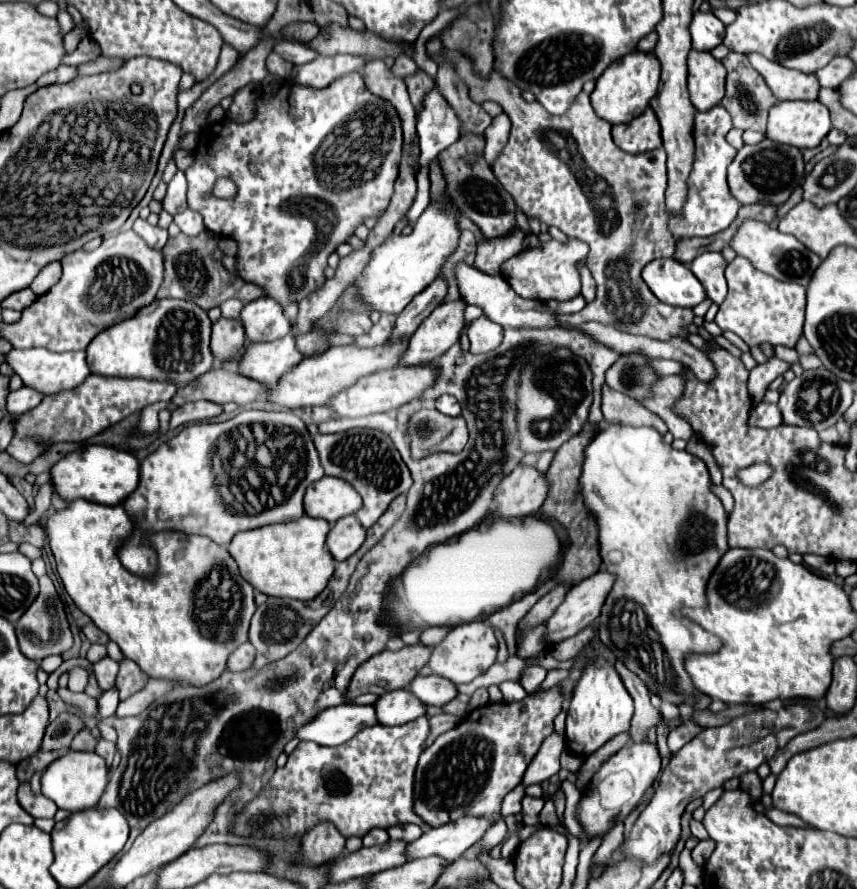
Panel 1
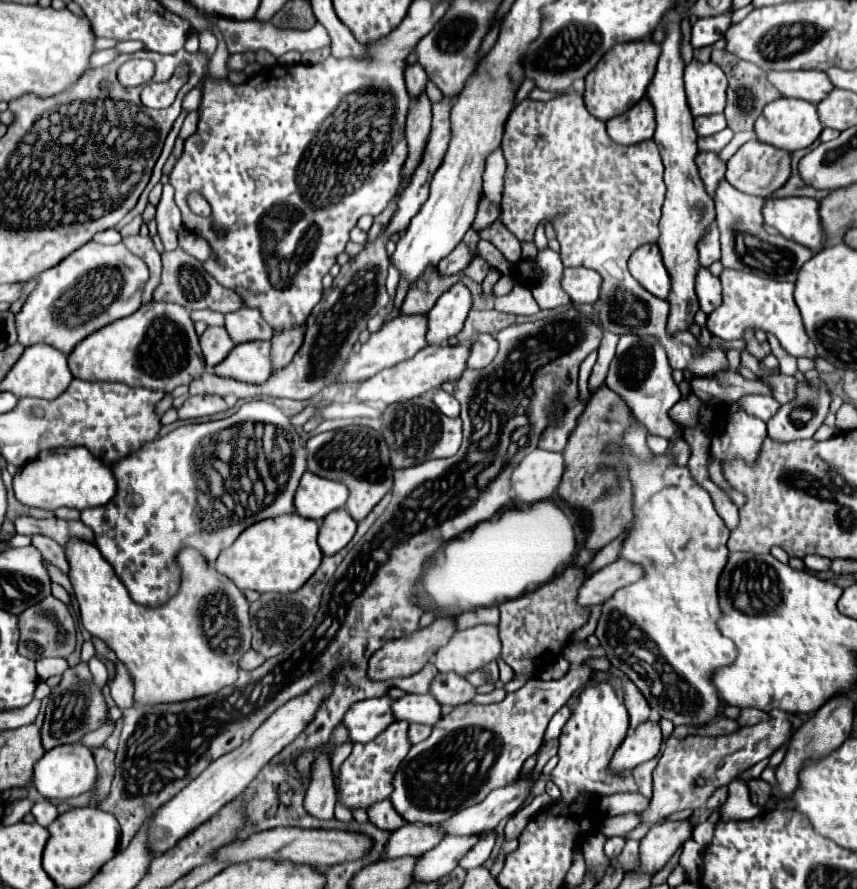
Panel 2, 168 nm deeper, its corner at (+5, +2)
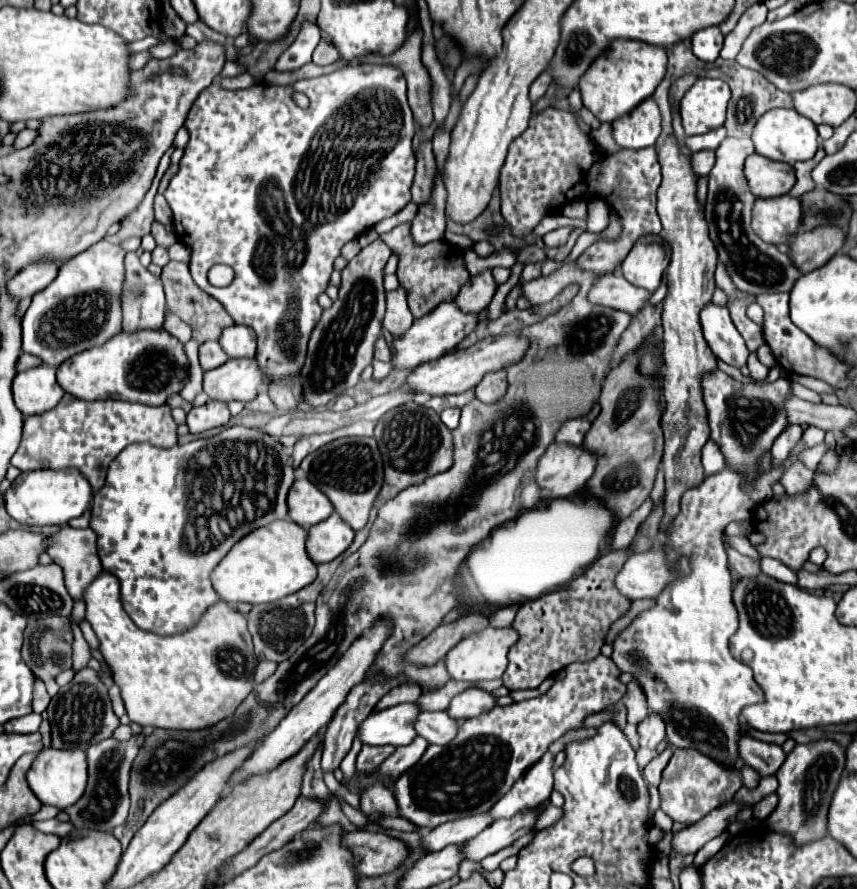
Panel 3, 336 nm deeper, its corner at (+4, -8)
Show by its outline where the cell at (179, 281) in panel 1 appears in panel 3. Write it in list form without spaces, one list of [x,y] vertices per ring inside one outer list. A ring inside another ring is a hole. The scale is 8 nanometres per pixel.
[[[169,262],[163,268],[163,272],[161,272],[161,282],[163,282],[165,296],[167,296],[167,306],[171,308],[173,314],[177,314],[183,322],[187,322],[191,326],[193,340],[197,340],[199,344],[203,344],[207,340],[219,340],[221,330],[233,324],[231,316],[227,316],[223,306],[215,298],[211,298],[203,290],[199,290],[199,286],[191,280],[187,264],[183,264],[183,262]]]

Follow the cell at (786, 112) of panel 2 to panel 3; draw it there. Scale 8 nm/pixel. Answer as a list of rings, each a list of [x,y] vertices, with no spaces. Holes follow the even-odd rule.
[[[779,108],[779,110],[765,112],[753,128],[755,152],[765,158],[771,158],[777,162],[789,162],[789,164],[795,164],[799,160],[811,160],[817,152],[817,136],[819,136],[817,126],[809,118],[795,112],[793,108],[791,110]]]

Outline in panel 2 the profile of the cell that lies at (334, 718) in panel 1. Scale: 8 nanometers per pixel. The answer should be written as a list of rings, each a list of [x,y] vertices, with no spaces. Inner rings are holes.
[[[370,698],[352,704],[340,720],[340,726],[348,730],[352,742],[368,742],[380,730],[384,730],[394,718],[390,718],[390,702],[392,698]]]

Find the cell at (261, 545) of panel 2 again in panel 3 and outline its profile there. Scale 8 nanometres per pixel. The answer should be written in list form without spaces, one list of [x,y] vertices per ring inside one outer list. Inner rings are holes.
[[[275,520],[253,530],[227,552],[221,564],[213,568],[211,584],[215,592],[227,604],[265,604],[305,588],[317,576],[317,566],[305,550],[305,534],[307,530],[293,520]]]

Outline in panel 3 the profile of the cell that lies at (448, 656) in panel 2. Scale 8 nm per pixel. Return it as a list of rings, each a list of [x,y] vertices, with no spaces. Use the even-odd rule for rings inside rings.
[[[485,628],[477,634],[467,636],[465,640],[461,640],[445,658],[447,664],[447,672],[453,680],[495,680],[501,678],[503,672],[507,670],[507,654],[509,650],[517,644],[519,634],[513,628]]]

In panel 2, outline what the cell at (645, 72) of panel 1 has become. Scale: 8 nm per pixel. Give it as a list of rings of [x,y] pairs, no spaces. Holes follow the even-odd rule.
[[[638,40],[638,42],[624,42],[618,44],[602,58],[602,62],[586,76],[586,92],[584,104],[592,116],[598,120],[610,120],[612,116],[624,114],[630,106],[644,98],[646,88],[654,76],[656,62],[660,58],[660,44],[652,40]]]

